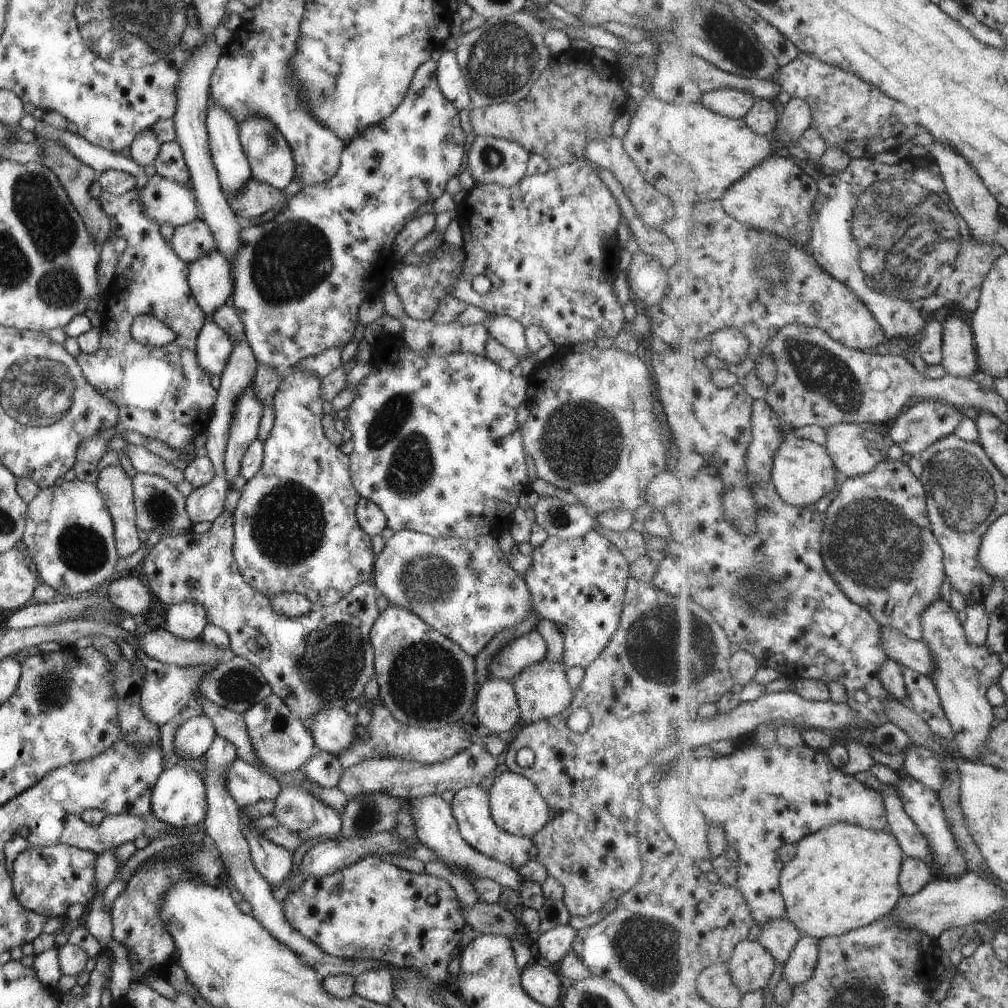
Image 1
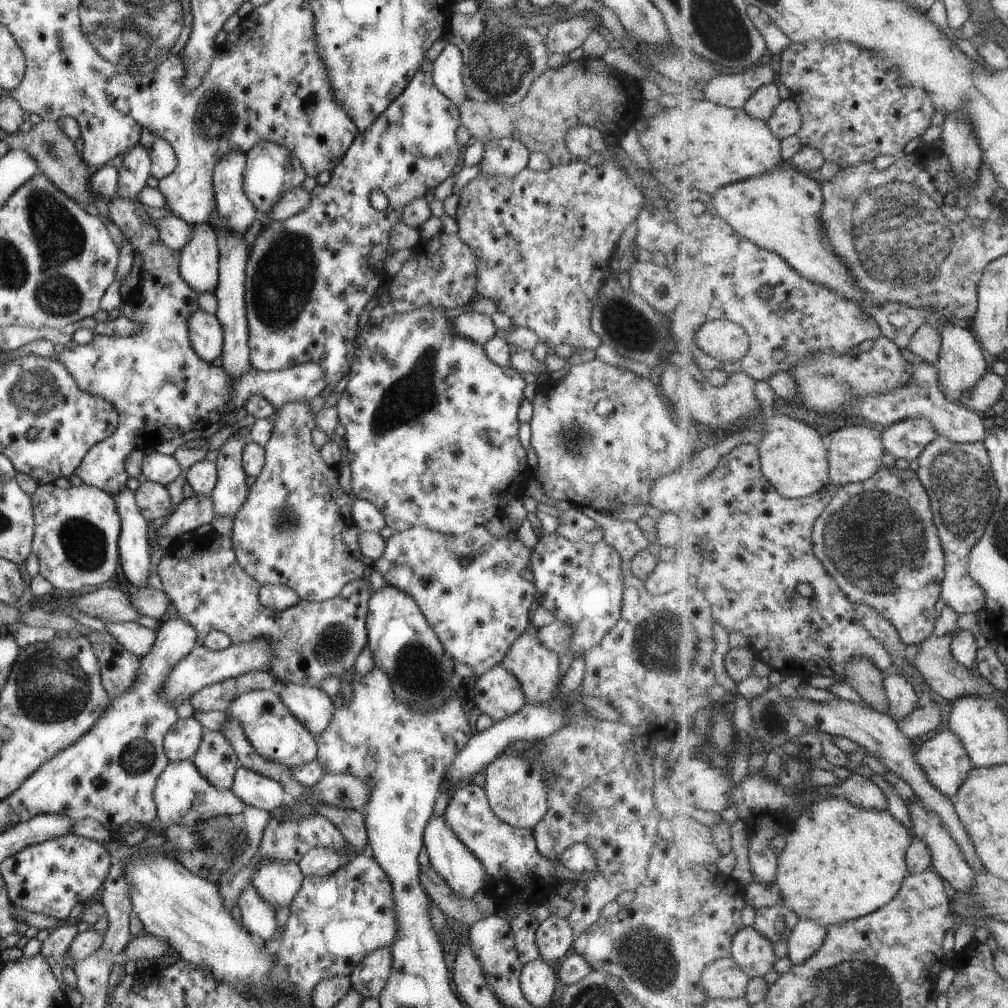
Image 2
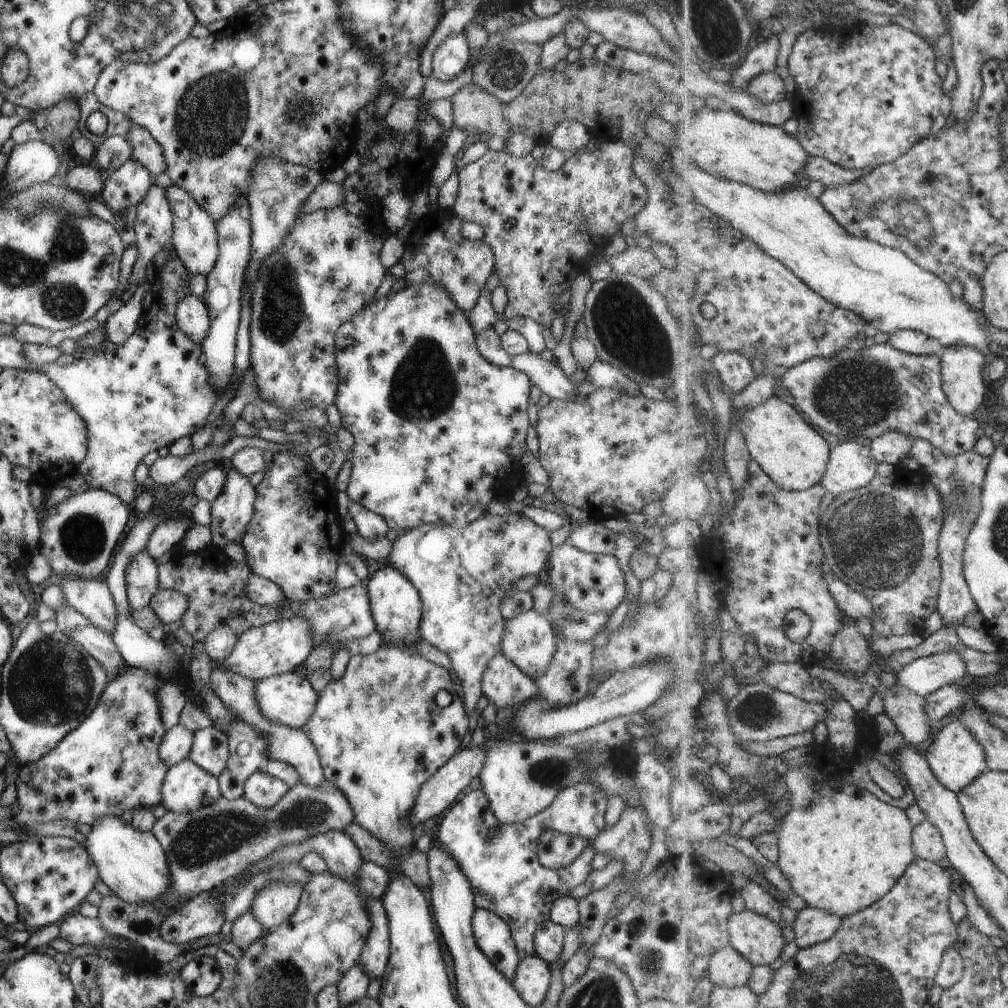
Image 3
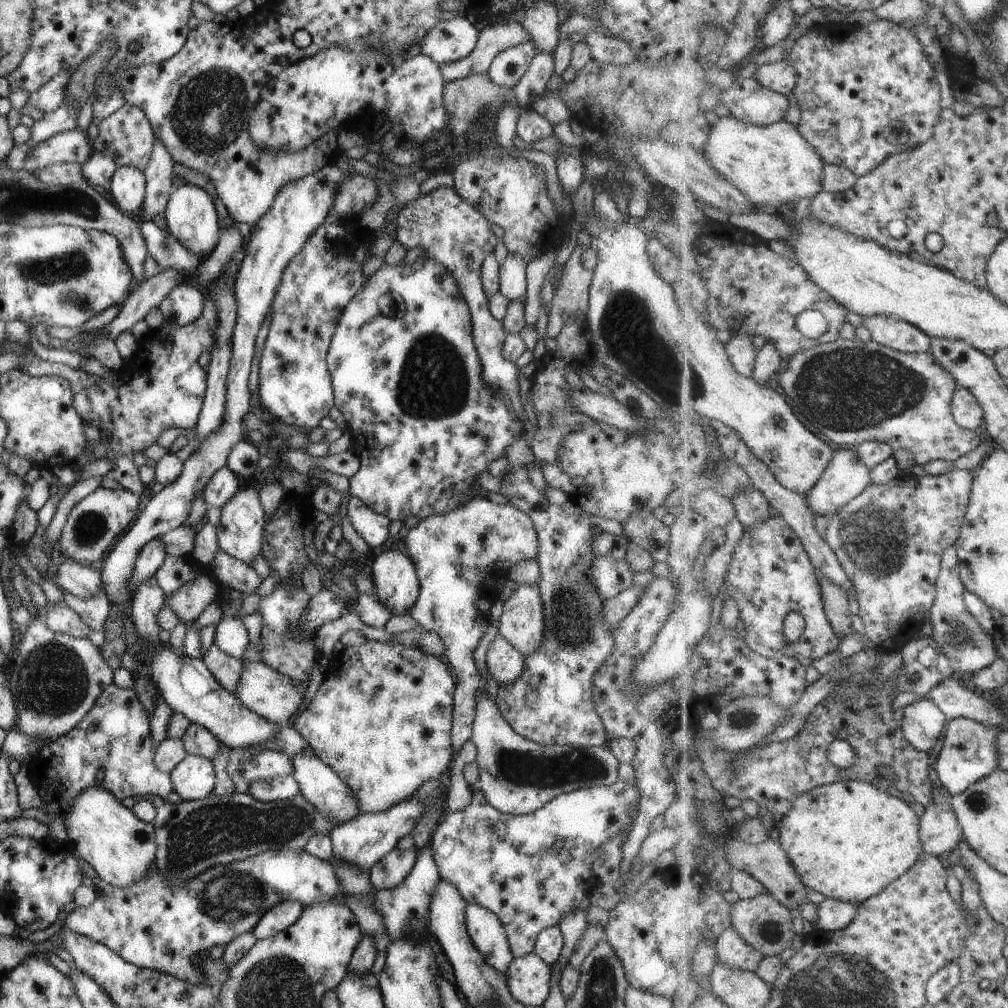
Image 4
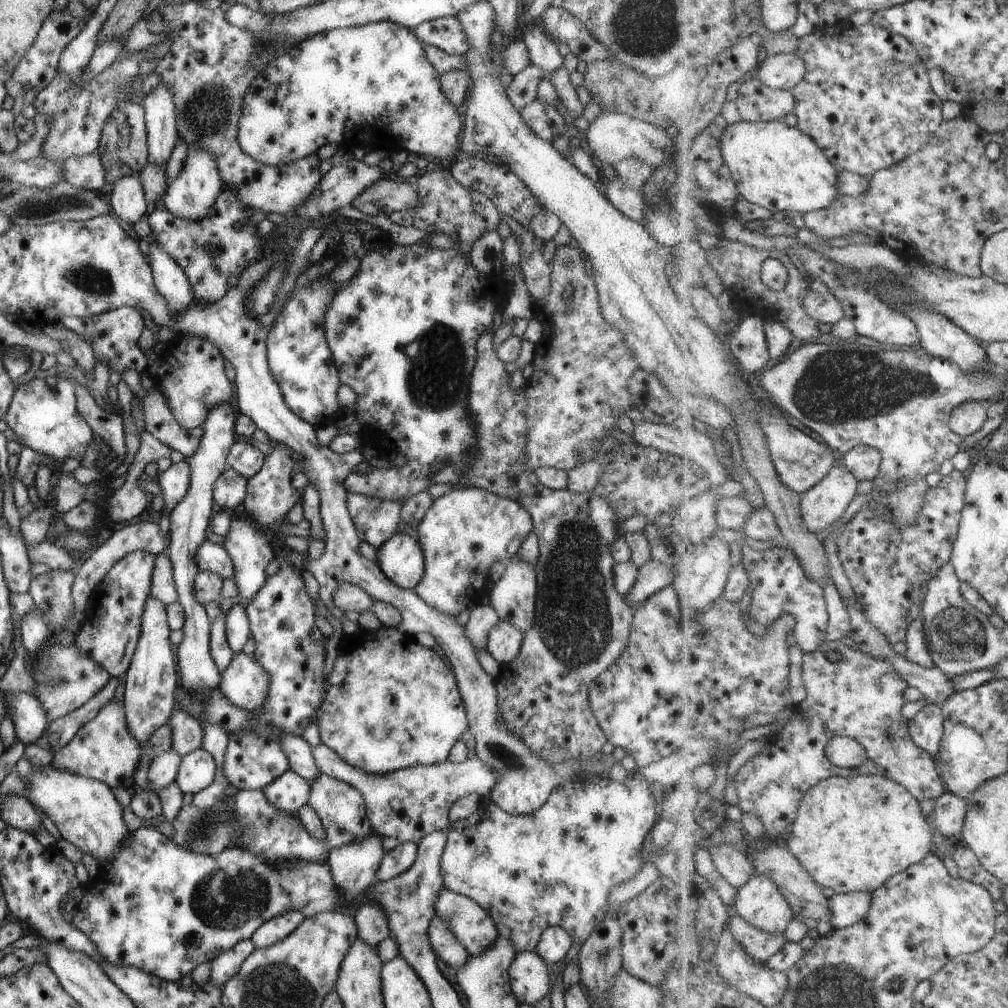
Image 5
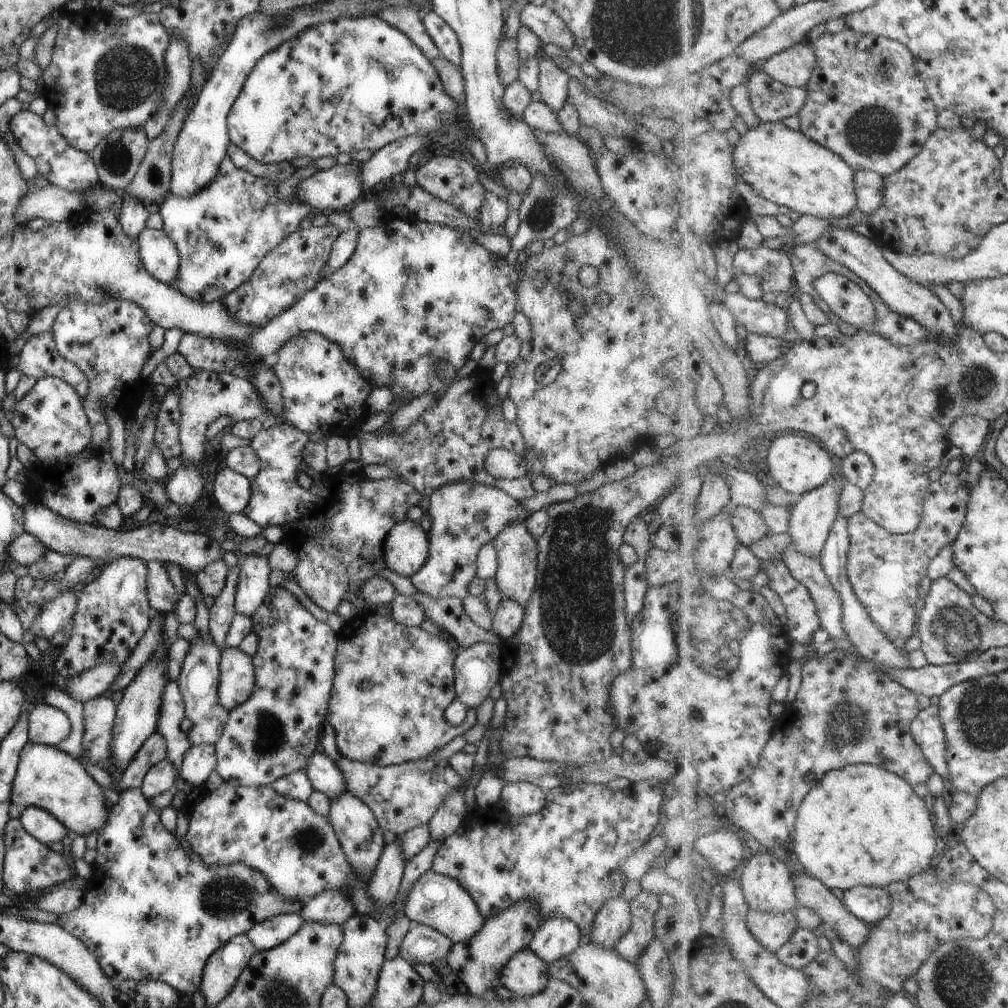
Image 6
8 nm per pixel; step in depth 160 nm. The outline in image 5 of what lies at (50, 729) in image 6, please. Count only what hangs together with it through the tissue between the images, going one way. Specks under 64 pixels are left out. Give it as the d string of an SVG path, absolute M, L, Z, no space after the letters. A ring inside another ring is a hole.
M26 693L7 694L6 712L11 710L16 739L25 746L43 736L50 721L41 702L34 695Z

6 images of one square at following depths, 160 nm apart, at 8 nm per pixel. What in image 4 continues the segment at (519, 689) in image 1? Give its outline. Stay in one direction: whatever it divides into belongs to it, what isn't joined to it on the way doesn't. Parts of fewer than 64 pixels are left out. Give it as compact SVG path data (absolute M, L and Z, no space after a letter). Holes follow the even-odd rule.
M517 584L503 604L495 604L497 630L523 657L543 638L543 612L537 586Z

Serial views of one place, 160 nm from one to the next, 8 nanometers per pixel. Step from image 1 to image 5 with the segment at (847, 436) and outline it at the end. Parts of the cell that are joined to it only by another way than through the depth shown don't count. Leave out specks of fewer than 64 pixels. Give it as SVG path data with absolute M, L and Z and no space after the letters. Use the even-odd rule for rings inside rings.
M836 465L831 473L814 489L809 490L807 493L802 493L801 498L801 509L802 518L805 528L815 534L826 529L829 532L837 520L841 518L842 514L847 512L847 508L851 506L853 498L858 494L858 487L860 482L847 468L843 465Z

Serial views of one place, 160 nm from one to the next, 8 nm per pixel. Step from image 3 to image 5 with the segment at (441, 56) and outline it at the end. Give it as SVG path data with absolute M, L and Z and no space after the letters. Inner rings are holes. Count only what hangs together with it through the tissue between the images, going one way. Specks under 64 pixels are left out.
M453 15L425 20L411 32L417 41L431 44L445 54L456 57L467 51L465 36Z

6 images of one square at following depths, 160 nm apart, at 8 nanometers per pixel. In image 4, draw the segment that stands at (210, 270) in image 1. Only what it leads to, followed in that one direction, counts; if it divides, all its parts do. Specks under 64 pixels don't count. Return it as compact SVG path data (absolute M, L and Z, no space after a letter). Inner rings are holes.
M187 183L174 188L169 194L163 214L165 215L167 231L175 234L175 240L183 242L183 246L191 254L203 254L203 256L206 256L212 253L219 239L221 225L218 222L213 200L203 188Z

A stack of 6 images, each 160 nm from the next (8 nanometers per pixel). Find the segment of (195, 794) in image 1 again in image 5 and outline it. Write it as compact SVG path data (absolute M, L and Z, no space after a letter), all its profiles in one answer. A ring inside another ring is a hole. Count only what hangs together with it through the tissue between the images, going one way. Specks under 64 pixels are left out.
M197 748L180 758L174 782L181 793L193 795L209 786L217 773L218 767L211 754Z

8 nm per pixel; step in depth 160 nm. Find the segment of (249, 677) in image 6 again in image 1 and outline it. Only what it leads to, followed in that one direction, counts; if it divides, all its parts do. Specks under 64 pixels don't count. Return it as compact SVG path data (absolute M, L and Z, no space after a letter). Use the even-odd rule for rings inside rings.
M324 707L308 720L308 731L315 749L337 755L356 738L356 719L343 709Z

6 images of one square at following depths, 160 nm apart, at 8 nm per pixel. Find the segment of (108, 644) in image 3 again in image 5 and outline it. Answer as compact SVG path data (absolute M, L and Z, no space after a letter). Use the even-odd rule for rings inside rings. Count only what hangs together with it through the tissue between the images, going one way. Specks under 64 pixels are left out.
M48 570L36 576L29 584L28 594L34 606L41 610L42 620L50 631L61 630L71 616L70 589L74 580L72 570Z

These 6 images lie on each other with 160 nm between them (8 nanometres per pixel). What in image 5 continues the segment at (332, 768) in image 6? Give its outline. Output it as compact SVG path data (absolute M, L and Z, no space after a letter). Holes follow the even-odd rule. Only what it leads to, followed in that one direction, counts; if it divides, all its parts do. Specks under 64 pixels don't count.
M283 734L279 740L281 740L279 742L281 750L287 756L289 769L309 783L313 778L317 778L320 771L311 756L311 746L303 738L294 734L287 734L287 736Z

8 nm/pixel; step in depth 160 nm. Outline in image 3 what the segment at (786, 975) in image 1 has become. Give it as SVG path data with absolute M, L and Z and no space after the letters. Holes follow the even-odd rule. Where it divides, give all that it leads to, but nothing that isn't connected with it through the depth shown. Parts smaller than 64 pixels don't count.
M806 906L796 914L792 927L794 941L801 949L828 941L837 934L842 922L839 915L829 914L819 906Z

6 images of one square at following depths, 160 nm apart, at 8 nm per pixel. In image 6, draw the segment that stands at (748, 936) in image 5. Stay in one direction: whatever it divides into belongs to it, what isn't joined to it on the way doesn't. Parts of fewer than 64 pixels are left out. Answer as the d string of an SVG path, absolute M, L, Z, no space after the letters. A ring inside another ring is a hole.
M751 909L746 923L751 934L772 953L776 953L799 929L794 911L779 914Z

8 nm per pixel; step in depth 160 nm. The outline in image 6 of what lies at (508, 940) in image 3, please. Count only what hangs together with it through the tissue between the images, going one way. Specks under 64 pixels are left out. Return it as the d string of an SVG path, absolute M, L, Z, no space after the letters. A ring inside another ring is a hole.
M425 871L404 895L405 916L417 925L427 925L446 936L452 943L468 939L480 929L485 920L477 910L471 895L456 880Z

